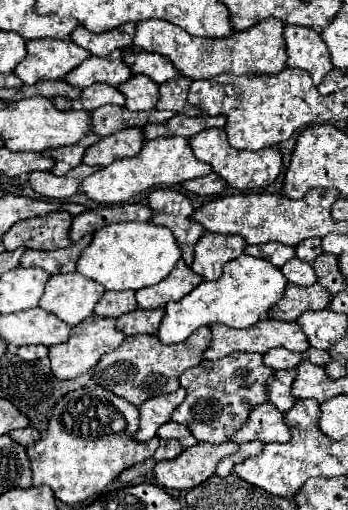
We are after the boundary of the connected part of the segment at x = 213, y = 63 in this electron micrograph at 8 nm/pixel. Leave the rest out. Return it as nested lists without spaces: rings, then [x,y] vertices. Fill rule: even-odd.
[[[277,18],[263,20],[249,30],[233,32],[227,38],[199,38],[191,36],[185,30],[177,28],[165,20],[143,20],[137,24],[133,44],[145,52],[157,52],[167,56],[173,66],[193,80],[199,78],[215,78],[219,74],[277,74],[285,70],[287,50],[283,40],[285,24]]]

